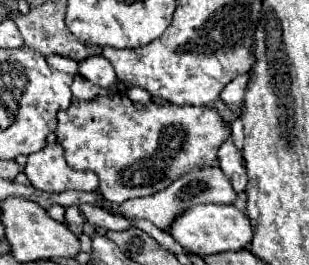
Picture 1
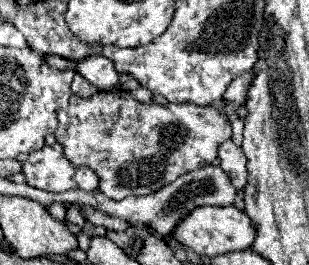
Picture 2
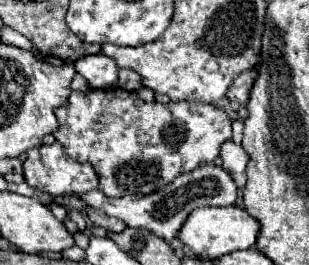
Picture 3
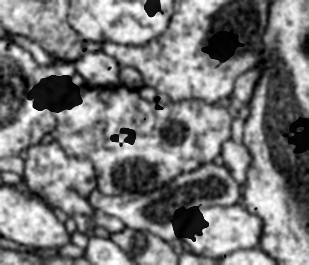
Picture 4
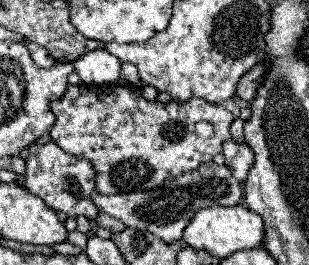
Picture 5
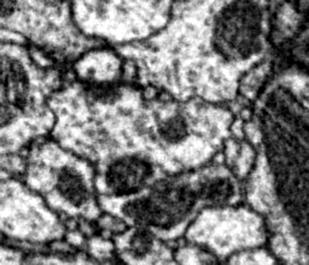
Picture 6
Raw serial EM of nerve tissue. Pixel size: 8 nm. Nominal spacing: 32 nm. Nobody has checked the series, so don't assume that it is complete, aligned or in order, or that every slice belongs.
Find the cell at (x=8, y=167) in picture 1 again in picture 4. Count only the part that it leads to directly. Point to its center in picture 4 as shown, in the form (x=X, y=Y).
(x=6, y=165)

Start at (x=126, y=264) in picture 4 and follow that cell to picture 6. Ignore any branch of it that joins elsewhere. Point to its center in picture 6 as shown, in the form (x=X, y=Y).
(x=104, y=251)

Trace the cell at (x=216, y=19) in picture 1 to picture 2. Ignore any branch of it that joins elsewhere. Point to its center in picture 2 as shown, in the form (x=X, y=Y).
(x=213, y=39)

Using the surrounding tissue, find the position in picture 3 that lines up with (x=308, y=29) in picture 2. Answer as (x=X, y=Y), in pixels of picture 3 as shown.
(x=308, y=29)

